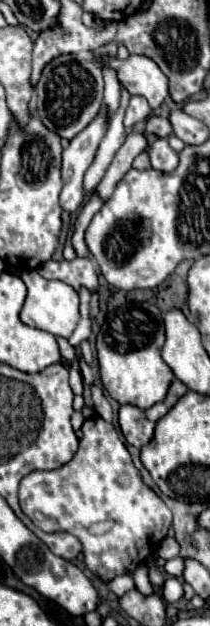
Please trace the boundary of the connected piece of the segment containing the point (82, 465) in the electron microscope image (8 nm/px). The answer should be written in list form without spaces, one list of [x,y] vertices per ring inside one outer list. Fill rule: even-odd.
[[[100,416],[84,422],[78,452],[70,462],[56,470],[32,472],[22,478],[20,508],[44,532],[58,532],[58,524],[62,532],[74,534],[82,542],[86,568],[102,582],[132,574],[144,564],[156,552],[172,522],[168,506],[142,482],[118,432],[112,424],[104,424]],[[122,474],[128,476],[126,486],[120,484]],[[36,514],[46,516],[46,520],[38,520]]]

